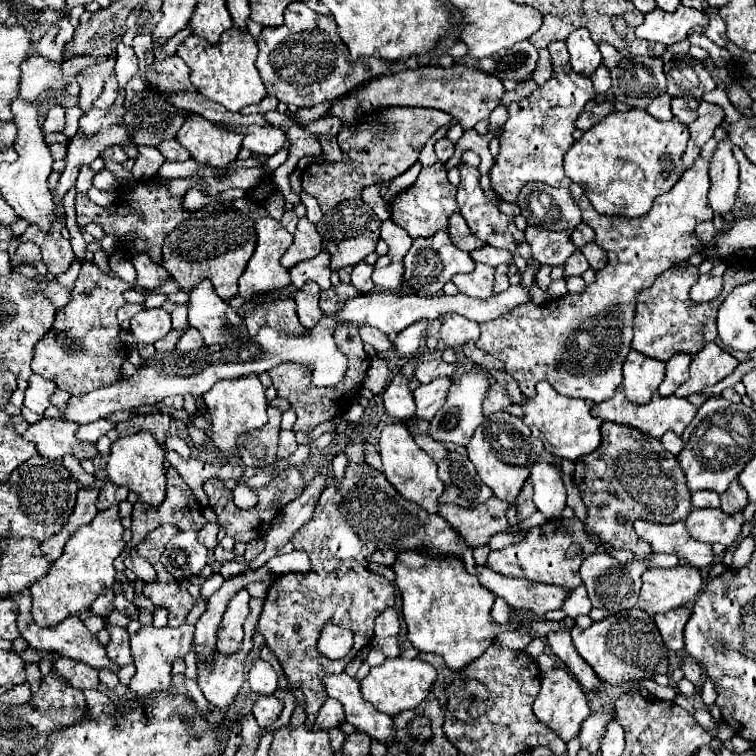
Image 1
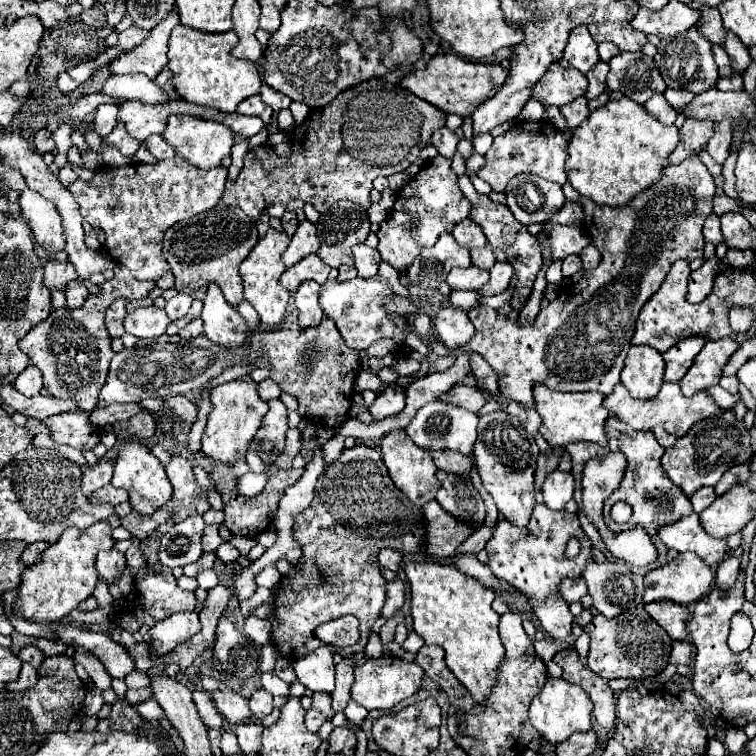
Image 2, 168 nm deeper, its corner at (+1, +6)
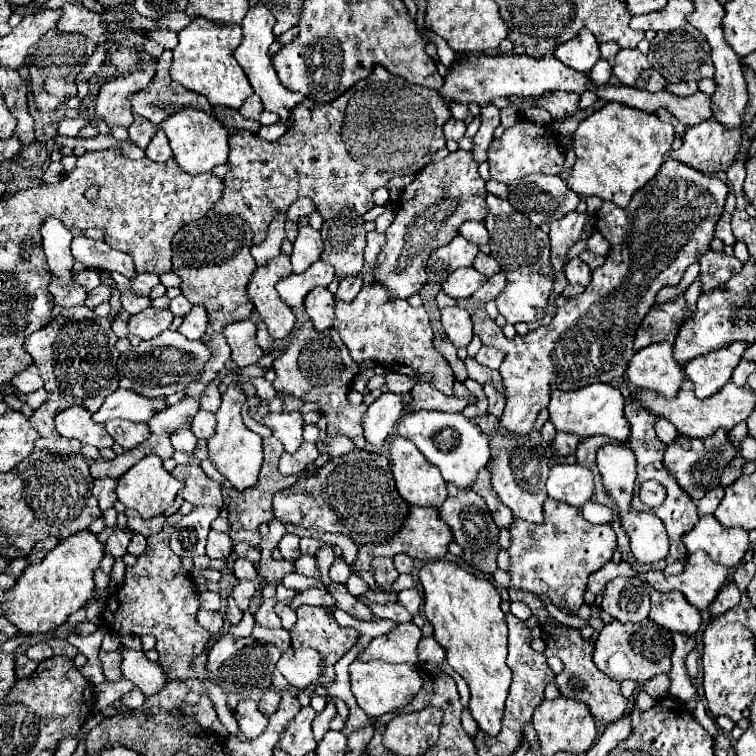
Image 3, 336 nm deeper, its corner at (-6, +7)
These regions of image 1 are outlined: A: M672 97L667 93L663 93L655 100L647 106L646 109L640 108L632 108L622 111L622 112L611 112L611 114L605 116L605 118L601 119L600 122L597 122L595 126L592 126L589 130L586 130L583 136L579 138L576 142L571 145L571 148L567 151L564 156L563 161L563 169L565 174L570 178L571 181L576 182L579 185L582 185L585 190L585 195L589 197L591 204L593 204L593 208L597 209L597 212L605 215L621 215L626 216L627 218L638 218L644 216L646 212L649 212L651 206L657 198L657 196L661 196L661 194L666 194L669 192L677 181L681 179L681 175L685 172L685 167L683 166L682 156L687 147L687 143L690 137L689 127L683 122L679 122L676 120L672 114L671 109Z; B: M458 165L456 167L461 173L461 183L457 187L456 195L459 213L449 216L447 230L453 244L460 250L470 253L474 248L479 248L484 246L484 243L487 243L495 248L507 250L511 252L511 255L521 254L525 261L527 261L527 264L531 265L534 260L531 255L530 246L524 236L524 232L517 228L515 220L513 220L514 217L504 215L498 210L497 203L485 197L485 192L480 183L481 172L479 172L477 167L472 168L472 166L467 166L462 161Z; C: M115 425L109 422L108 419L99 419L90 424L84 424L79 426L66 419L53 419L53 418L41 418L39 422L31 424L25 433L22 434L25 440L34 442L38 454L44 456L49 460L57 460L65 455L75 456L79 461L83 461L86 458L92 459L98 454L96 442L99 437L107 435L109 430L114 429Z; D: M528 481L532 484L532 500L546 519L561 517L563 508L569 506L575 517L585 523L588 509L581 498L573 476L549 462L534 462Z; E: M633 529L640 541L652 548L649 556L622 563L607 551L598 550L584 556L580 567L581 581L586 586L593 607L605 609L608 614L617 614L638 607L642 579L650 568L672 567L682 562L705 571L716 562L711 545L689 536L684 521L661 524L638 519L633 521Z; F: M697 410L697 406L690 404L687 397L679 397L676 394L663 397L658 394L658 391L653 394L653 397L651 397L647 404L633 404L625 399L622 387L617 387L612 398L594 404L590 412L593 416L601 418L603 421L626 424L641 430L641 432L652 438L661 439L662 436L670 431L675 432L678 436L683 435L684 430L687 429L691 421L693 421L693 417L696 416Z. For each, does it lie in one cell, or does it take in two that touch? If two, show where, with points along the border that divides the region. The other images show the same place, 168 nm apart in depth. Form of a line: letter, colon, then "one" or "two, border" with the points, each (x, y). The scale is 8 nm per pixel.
A: two, border (645, 111), (660, 120), (673, 118)
B: two, border (460, 212), (470, 231), (483, 243)
C: two, border (79, 426), (75, 436), (81, 441), (95, 445)
D: two, border (560, 468), (560, 477), (565, 488), (566, 504)
E: two, border (652, 553), (671, 553), (681, 561)
F: one

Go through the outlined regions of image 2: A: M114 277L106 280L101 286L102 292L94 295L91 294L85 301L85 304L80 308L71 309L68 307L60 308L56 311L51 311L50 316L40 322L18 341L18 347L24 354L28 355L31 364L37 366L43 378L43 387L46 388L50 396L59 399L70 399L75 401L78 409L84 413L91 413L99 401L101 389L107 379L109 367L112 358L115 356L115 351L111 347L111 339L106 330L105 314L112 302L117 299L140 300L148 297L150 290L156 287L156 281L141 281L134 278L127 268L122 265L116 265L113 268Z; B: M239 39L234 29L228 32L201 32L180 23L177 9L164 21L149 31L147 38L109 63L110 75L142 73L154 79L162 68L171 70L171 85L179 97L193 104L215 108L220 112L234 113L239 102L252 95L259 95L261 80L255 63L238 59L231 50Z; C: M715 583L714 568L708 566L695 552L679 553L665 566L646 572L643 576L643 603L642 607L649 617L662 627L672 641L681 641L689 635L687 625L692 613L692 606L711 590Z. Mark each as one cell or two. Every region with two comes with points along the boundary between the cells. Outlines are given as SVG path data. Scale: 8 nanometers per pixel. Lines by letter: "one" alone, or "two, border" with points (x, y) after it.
A: one
B: two, border (181, 23), (169, 35), (166, 53), (168, 59), (167, 66)
C: two, border (643, 603), (670, 599), (690, 608)

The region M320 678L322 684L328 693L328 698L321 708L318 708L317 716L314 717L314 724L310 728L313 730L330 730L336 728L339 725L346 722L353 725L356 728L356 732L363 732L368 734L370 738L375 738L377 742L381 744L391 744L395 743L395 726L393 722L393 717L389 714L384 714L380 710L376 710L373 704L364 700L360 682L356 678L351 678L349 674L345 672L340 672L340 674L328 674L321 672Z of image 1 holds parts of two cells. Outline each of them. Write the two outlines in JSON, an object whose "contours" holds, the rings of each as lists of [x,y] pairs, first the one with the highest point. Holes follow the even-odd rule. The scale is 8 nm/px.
{"contours":[[[[321,672],[322,684],[328,697],[341,702],[345,721],[356,728],[356,732],[368,734],[381,744],[395,743],[395,726],[393,717],[376,710],[373,704],[364,700],[360,682],[349,674],[328,674]]],[[[326,698],[321,708],[318,708],[317,716],[314,717],[314,724],[310,728],[313,730],[330,730],[343,724],[345,713],[341,702],[334,698]]]]}

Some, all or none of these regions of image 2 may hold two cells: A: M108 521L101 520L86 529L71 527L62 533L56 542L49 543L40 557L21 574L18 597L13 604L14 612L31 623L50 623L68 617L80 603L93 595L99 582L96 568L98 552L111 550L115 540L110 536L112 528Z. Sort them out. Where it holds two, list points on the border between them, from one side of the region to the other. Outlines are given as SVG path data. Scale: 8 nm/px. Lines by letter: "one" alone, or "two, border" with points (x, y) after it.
A: one

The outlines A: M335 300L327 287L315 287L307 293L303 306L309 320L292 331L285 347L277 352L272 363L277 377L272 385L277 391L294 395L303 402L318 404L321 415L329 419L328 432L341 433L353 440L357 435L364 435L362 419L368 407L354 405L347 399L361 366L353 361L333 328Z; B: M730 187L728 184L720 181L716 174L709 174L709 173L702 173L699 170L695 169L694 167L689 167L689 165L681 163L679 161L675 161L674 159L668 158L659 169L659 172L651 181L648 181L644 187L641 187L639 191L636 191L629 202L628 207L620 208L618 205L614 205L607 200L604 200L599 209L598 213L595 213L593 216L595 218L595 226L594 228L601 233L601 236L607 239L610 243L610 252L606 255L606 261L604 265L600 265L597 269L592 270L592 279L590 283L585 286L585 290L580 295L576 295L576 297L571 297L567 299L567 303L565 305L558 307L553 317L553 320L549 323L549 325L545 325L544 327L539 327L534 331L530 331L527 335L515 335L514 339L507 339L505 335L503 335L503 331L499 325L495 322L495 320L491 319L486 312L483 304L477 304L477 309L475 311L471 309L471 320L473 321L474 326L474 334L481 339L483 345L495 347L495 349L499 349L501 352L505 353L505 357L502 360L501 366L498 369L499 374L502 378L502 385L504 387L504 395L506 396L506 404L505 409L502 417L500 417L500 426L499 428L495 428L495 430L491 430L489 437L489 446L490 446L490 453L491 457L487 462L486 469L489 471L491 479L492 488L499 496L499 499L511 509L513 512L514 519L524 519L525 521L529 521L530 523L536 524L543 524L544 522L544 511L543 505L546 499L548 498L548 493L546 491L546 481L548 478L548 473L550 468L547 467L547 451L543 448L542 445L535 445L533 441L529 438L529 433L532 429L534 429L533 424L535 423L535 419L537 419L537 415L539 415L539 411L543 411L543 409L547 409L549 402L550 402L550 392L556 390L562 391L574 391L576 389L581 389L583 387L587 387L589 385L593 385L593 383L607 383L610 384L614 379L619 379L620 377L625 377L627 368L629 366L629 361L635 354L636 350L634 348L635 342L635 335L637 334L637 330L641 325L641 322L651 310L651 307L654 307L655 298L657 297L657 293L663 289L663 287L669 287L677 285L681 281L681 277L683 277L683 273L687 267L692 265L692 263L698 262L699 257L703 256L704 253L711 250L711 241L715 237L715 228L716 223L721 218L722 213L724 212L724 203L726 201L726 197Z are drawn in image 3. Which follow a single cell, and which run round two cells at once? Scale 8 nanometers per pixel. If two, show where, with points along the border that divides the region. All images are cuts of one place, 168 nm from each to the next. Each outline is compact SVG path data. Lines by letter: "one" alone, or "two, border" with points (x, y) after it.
A: two, border (309, 319), (311, 324), (319, 331), (332, 326)
B: two, border (500, 426), (508, 431), (528, 434)

